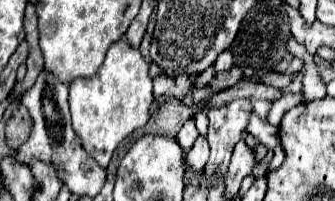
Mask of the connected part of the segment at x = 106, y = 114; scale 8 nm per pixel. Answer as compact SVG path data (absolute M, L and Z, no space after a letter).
M124 39L116 41L108 53L106 61L90 79L76 79L70 85L70 111L74 131L82 141L82 147L92 155L100 167L108 167L114 149L136 129L144 127L150 119L152 79L148 75L148 63L142 59L138 49L132 49Z

